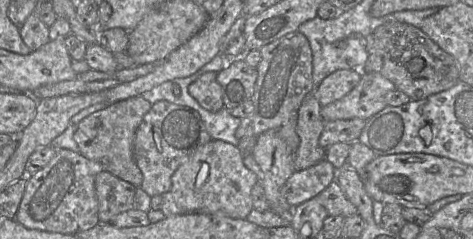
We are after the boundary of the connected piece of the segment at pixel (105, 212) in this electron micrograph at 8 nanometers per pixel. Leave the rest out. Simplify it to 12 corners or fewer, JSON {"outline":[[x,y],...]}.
{"outline":[[108,171],[95,177],[100,223],[134,209],[136,187]]}

